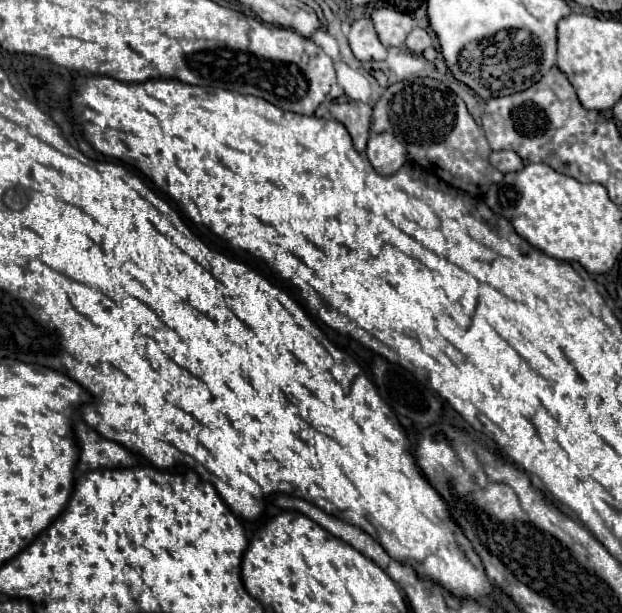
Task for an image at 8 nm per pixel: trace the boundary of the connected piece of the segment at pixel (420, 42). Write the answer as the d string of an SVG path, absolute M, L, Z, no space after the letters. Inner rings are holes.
M414 28L414 30L408 34L404 46L406 46L412 54L422 54L428 46L432 46L432 38L428 36L426 30L422 30L422 28Z

